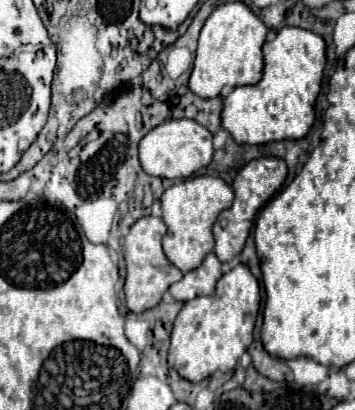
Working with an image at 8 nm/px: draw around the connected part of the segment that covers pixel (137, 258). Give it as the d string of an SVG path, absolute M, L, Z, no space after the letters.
M141 217L129 231L129 235L123 239L123 257L127 263L127 277L125 277L125 299L127 307L133 313L143 313L151 307L155 307L163 293L183 277L183 273L165 257L161 249L161 239L165 235L167 227L161 217Z

